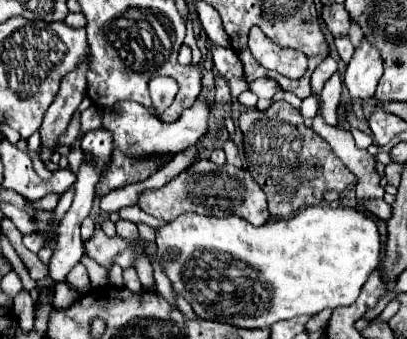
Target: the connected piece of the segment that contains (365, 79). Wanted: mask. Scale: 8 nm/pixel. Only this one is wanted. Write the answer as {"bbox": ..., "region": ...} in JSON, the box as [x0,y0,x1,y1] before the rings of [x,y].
{"bbox":[345,39,383,99],"region":[[[367,39],[355,49],[347,71],[345,71],[345,85],[349,89],[351,99],[369,99],[375,93],[377,81],[383,75],[383,59],[379,49],[375,49]]]}

